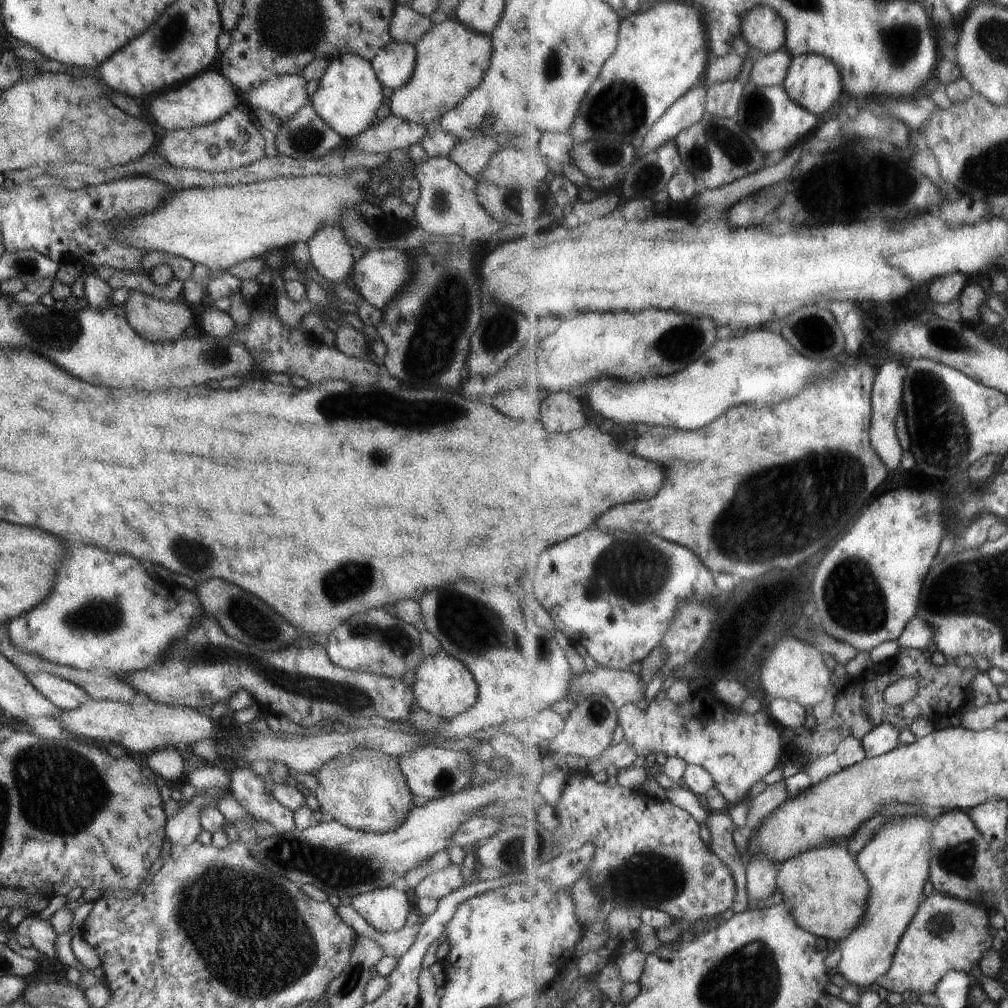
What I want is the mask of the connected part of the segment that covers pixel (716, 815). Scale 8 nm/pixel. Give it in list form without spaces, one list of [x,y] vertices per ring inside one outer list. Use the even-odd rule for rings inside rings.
[[[727,810],[710,811],[711,849],[726,862],[735,874],[739,885],[739,895],[736,896],[734,911],[742,914],[753,907],[748,892],[748,865],[746,857],[738,852],[734,842],[733,832],[737,828],[734,818]]]

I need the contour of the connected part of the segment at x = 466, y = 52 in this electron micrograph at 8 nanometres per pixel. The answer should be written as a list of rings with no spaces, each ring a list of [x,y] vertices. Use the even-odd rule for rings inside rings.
[[[452,17],[440,24],[432,25],[430,30],[416,41],[414,50],[416,50],[414,72],[404,86],[400,86],[393,92],[390,102],[391,114],[400,120],[408,120],[408,124],[422,124],[428,128],[434,120],[440,120],[444,112],[450,112],[456,104],[468,96],[469,92],[478,88],[490,65],[492,37],[488,34],[474,32]]]

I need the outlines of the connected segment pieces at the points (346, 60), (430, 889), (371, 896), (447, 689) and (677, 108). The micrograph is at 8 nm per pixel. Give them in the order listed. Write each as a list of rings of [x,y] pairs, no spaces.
[[[343,54],[331,59],[309,100],[320,120],[324,120],[324,124],[328,124],[328,128],[332,128],[343,139],[354,137],[372,126],[383,102],[384,86],[378,82],[371,61],[356,54]]]
[[[451,863],[448,868],[435,871],[423,878],[414,888],[418,898],[439,898],[448,896],[451,892],[462,888],[463,876],[459,865]]]
[[[393,886],[376,889],[350,898],[352,908],[380,933],[394,932],[406,926],[410,904],[405,892]]]
[[[444,650],[434,656],[423,655],[419,668],[415,670],[414,686],[411,689],[418,708],[444,720],[452,719],[472,708],[478,696],[476,680],[468,668]]]
[[[704,84],[692,89],[684,95],[663,118],[654,124],[651,134],[647,136],[646,144],[641,152],[637,152],[638,158],[644,158],[656,150],[660,150],[663,144],[677,141],[679,134],[688,127],[698,124],[708,113],[709,86]]]

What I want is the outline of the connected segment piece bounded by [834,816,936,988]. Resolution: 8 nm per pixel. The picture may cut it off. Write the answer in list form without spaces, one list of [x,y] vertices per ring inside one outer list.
[[[902,816],[882,832],[857,855],[860,868],[867,873],[872,884],[871,903],[867,919],[860,928],[838,945],[841,961],[835,972],[851,983],[852,987],[882,983],[892,970],[900,942],[924,899],[926,881],[932,878],[932,840],[935,839],[936,819],[930,816]]]

